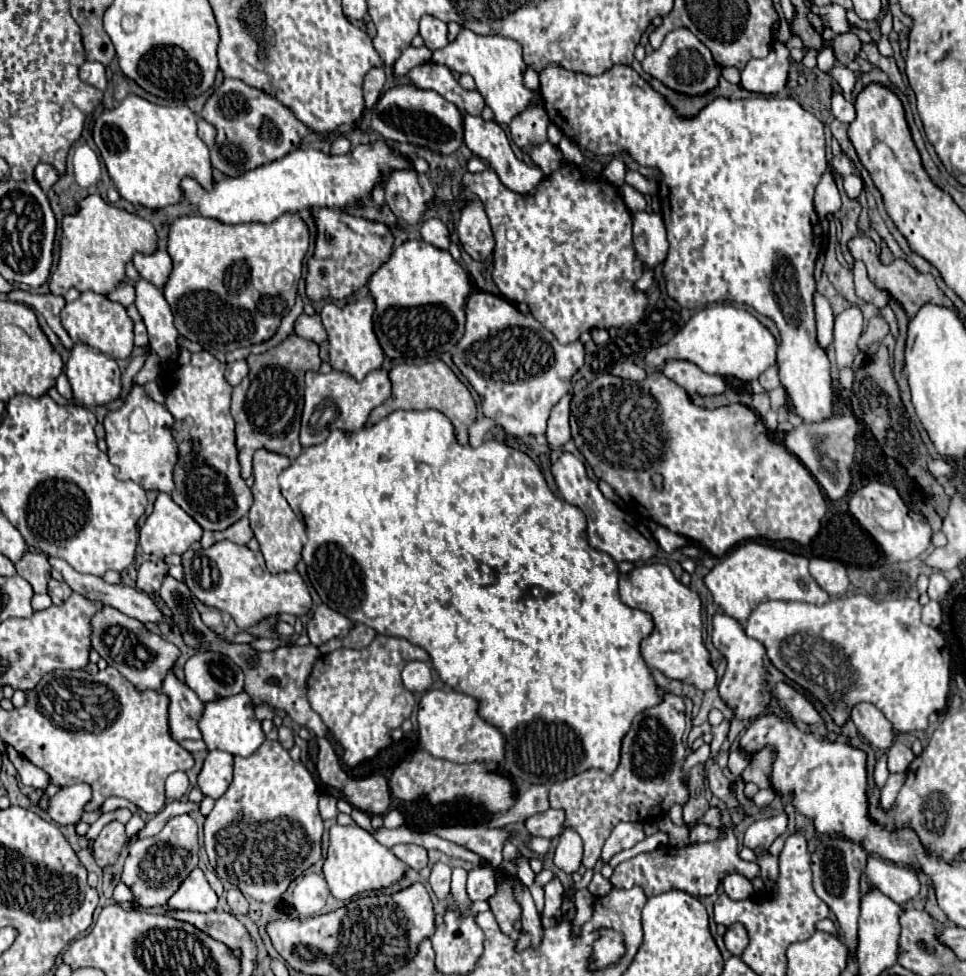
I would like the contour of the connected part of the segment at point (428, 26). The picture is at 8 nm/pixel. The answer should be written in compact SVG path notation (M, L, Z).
M425 15L421 19L421 27L419 27L419 35L425 41L425 47L431 51L443 49L449 41L447 41L447 25L443 21L439 21L433 15Z

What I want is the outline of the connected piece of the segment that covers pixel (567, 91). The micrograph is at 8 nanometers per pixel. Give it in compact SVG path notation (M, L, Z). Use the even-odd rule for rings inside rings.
M613 65L609 71L605 71L599 77L575 73L575 71L565 71L563 67L547 67L541 75L541 95L543 95L543 105L551 117L551 121L571 139L575 141L583 151L589 151L593 155L613 155L617 151L627 151L633 155L633 159L641 165L647 167L657 167L661 171L661 187L659 187L659 199L661 199L661 213L663 221L667 227L667 237L669 237L669 255L663 265L663 275L665 275L665 285L669 297L673 297L681 307L685 309L699 309L715 301L735 301L735 303L745 303L753 307L757 313L771 317L777 323L777 329L781 333L781 345L777 351L777 361L781 363L781 383L787 389L789 401L795 407L795 413L803 419L803 423L819 423L825 419L831 419L833 413L833 387L831 387L831 365L827 359L827 353L821 351L815 335L815 313L813 313L813 293L815 293L815 261L821 249L821 225L819 217L813 207L813 195L815 187L827 169L827 157L825 157L825 133L823 133L823 123L809 111L805 111L795 99L789 97L753 97L753 99L725 99L719 97L715 99L709 107L705 107L695 119L681 119L675 115L675 111L669 107L669 103L649 87L645 79L639 77L635 69L629 65Z

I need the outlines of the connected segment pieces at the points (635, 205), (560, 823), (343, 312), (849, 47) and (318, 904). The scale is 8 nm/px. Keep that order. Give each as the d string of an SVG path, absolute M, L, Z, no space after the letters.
M623 185L623 187L621 187L621 193L623 193L623 199L625 199L625 203L627 203L627 207L629 207L631 211L643 211L643 209L647 207L645 197L643 197L635 187Z
M547 809L545 813L537 813L537 815L529 817L525 827L535 837L557 837L565 829L565 811Z
M359 297L347 301L347 305L335 305L333 301L327 301L321 309L321 321L327 331L329 343L331 343L331 367L337 371L345 371L357 381L365 379L365 375L377 367L381 367L385 355L383 349L375 337L373 331L373 311L375 311L375 301L371 297Z
M841 33L837 35L833 41L827 43L833 51L835 51L835 59L843 65L851 65L857 57L857 53L861 51L861 41L855 33Z
M309 873L297 879L295 891L293 891L293 907L299 915L311 917L317 915L329 897L329 889L325 887L325 879L321 875Z

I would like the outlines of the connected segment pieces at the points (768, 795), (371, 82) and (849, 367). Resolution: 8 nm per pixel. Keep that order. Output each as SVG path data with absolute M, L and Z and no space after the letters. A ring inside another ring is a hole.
M760 789L753 798L755 805L761 809L766 809L773 801L775 793L770 789Z
M373 67L367 75L365 75L365 85L363 85L363 93L365 93L365 107L371 109L385 85L385 71L383 67Z
M849 307L835 316L833 347L837 353L837 369L843 396L849 398L854 384L853 361L859 353L859 337L863 327L863 315L859 307Z

